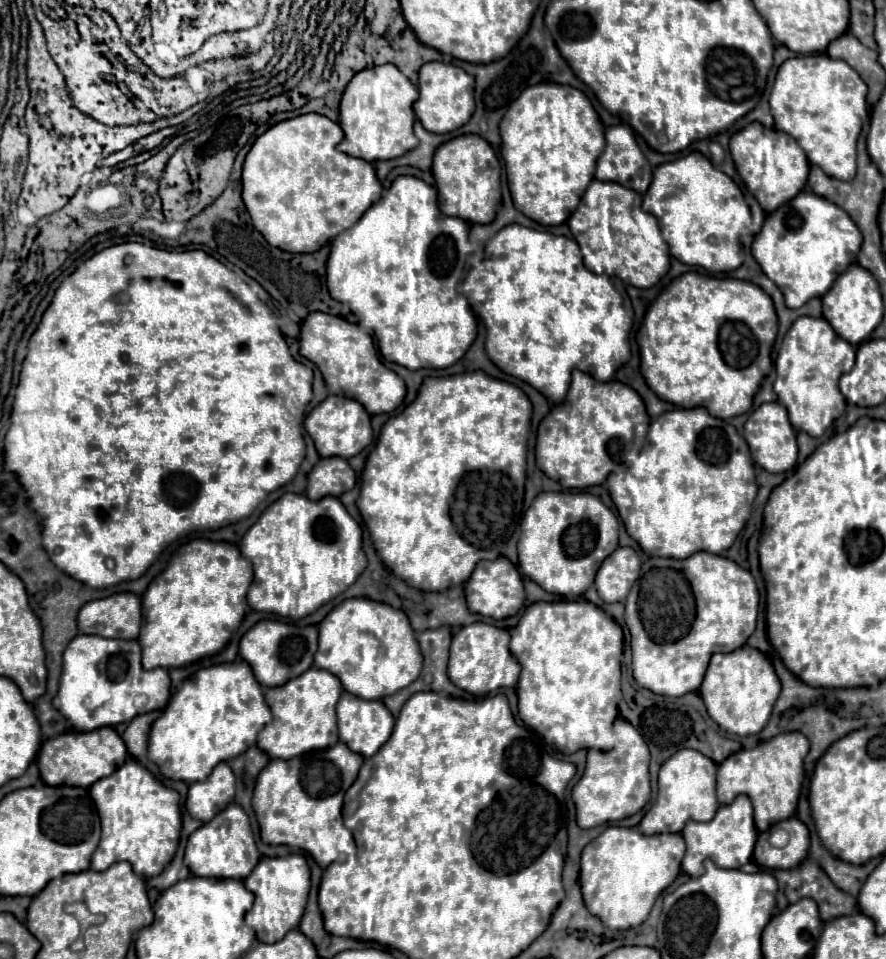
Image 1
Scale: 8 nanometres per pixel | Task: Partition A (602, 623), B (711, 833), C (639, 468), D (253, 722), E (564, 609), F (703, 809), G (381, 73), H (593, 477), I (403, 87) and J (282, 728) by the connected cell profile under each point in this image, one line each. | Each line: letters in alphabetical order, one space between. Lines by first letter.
A E
B
C
D
F
G I
H
J

